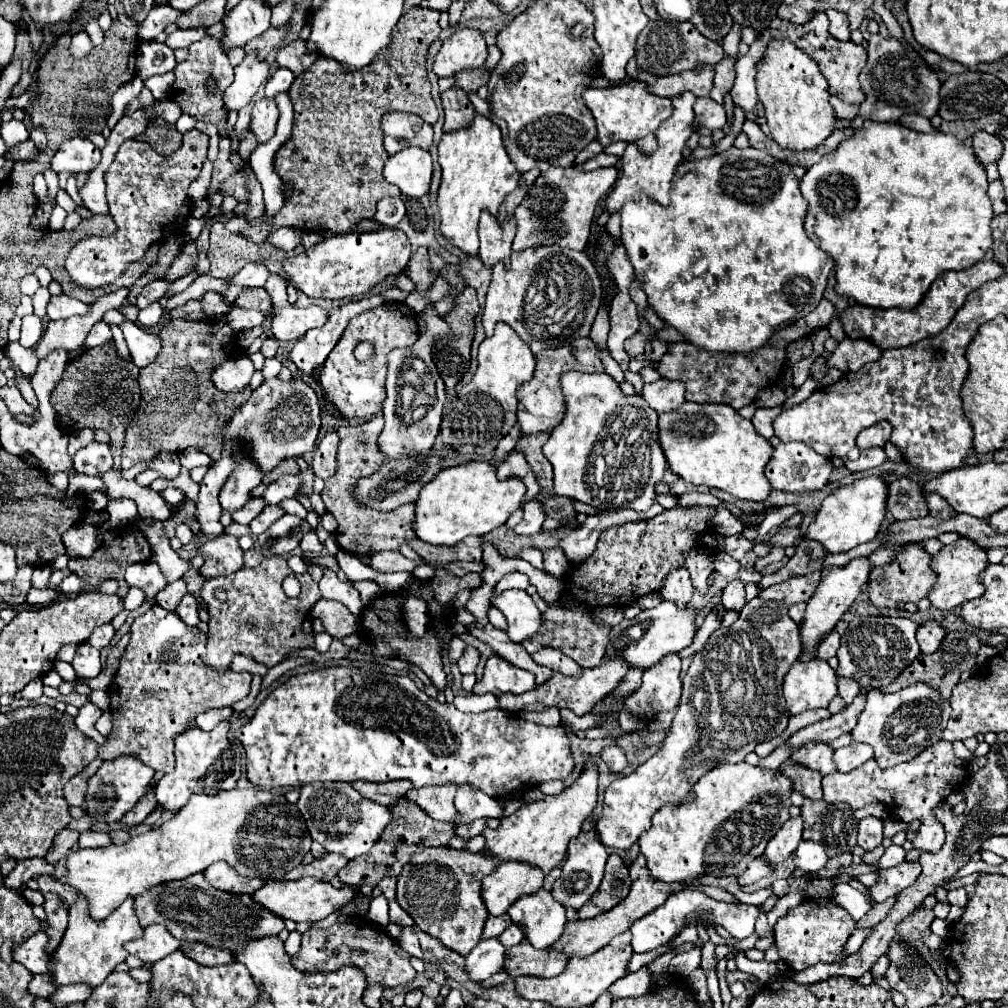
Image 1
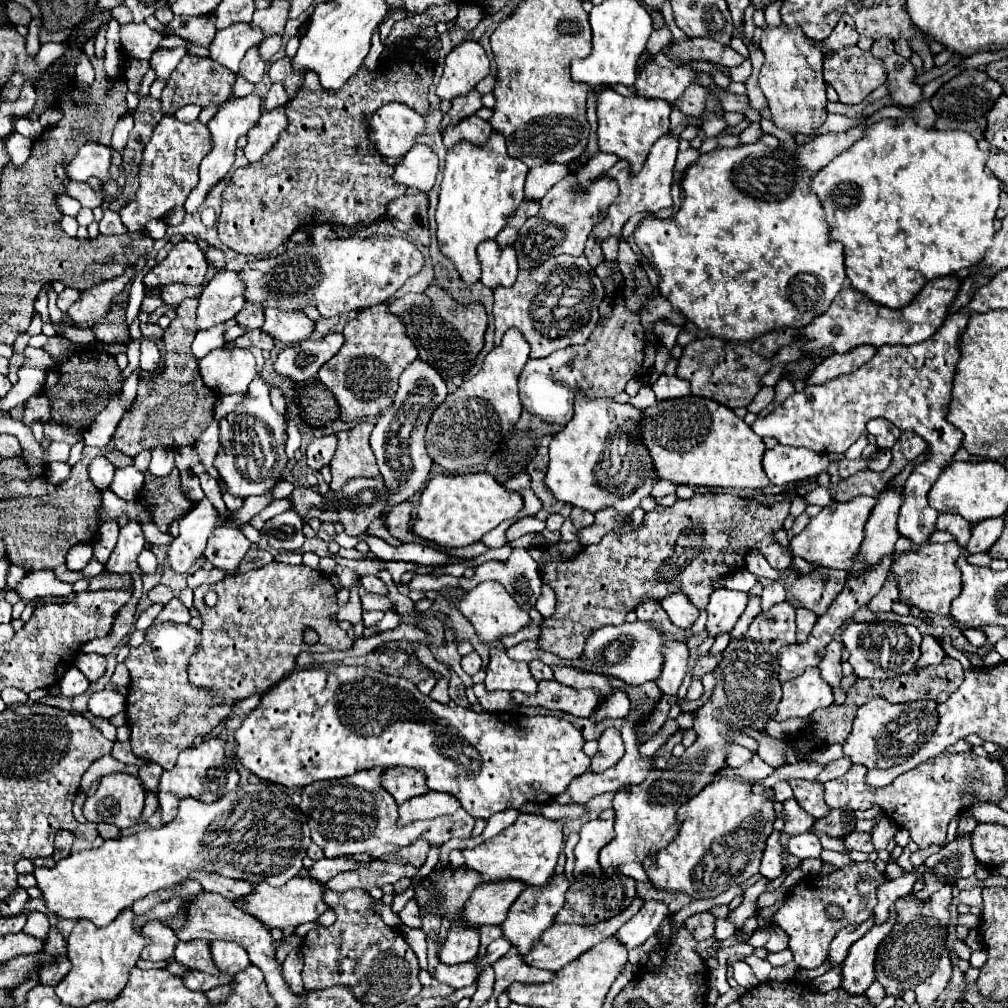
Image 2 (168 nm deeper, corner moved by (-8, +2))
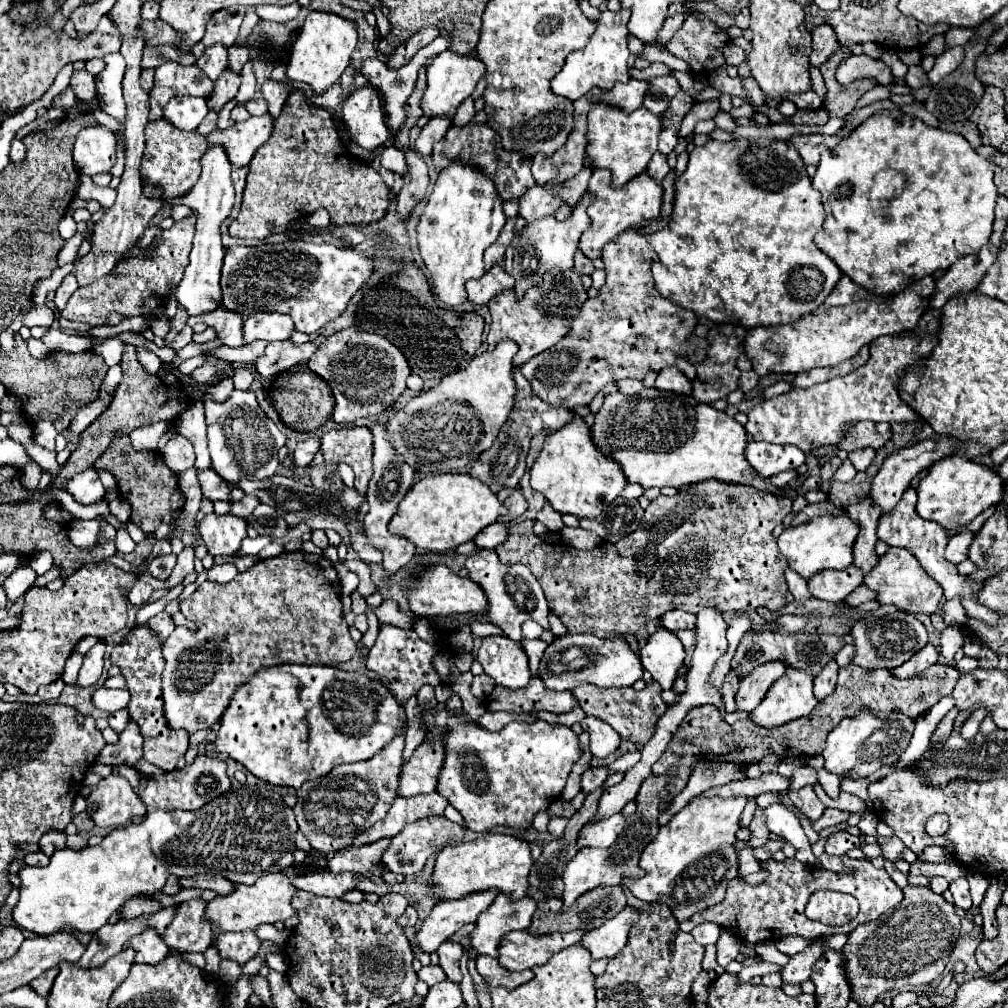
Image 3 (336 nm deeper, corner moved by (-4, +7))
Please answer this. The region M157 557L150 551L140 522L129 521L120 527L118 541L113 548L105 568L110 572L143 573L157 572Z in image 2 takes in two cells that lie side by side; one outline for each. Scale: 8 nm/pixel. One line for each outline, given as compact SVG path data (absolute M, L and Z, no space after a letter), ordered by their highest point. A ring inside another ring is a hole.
M129 521L124 527L120 527L118 541L113 548L109 560L106 561L105 568L110 572L139 573L142 571L137 563L137 556L149 547L140 522Z
M149 547L143 549L139 556L137 556L137 563L142 571L142 573L155 573L157 572L157 557L150 551Z

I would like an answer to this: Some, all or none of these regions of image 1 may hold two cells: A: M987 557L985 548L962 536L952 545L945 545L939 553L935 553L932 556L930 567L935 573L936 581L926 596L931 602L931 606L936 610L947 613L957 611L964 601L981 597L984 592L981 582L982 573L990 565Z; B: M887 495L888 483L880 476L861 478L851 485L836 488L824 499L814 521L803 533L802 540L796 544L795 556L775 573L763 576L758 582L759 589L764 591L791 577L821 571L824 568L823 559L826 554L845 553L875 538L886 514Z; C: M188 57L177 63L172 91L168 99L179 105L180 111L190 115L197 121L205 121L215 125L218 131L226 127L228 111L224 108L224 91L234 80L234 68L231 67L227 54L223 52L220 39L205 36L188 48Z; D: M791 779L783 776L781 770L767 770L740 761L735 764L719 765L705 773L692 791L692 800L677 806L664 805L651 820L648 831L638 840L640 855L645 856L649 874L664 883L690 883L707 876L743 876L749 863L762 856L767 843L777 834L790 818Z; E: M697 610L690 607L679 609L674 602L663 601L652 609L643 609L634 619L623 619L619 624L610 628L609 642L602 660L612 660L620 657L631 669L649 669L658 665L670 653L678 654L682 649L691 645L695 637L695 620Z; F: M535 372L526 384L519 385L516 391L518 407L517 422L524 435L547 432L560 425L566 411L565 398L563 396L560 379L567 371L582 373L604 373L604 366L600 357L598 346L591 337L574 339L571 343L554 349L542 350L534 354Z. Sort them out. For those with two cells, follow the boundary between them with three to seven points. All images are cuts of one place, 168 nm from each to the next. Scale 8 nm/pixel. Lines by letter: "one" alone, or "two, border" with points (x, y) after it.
A: one
B: two, border (802, 540), (814, 540), (826, 553)
C: one
D: one
E: one
F: one

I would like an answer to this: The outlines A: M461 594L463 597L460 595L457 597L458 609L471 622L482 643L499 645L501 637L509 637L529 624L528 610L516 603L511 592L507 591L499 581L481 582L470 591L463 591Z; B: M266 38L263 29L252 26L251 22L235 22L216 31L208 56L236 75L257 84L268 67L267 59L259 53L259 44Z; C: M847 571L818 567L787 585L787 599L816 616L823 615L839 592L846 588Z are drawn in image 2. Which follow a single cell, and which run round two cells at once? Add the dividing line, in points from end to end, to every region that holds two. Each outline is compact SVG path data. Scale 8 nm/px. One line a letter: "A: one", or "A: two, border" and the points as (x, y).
A: one
B: two, border (258, 46), (254, 44), (242, 57), (238, 73)
C: one

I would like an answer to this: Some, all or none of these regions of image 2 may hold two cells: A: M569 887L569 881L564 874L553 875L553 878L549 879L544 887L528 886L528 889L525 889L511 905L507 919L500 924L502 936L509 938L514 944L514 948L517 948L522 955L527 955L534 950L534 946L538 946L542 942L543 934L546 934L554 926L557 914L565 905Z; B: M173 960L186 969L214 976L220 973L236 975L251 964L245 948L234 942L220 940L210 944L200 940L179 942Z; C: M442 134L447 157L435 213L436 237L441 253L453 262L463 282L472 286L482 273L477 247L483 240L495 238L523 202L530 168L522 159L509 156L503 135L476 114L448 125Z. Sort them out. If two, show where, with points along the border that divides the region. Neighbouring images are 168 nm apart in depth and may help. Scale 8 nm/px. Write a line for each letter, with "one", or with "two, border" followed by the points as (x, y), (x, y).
A: one
B: two, border (210, 944), (211, 960), (220, 972)
C: two, border (493, 130), (481, 144), (461, 139), (448, 150)

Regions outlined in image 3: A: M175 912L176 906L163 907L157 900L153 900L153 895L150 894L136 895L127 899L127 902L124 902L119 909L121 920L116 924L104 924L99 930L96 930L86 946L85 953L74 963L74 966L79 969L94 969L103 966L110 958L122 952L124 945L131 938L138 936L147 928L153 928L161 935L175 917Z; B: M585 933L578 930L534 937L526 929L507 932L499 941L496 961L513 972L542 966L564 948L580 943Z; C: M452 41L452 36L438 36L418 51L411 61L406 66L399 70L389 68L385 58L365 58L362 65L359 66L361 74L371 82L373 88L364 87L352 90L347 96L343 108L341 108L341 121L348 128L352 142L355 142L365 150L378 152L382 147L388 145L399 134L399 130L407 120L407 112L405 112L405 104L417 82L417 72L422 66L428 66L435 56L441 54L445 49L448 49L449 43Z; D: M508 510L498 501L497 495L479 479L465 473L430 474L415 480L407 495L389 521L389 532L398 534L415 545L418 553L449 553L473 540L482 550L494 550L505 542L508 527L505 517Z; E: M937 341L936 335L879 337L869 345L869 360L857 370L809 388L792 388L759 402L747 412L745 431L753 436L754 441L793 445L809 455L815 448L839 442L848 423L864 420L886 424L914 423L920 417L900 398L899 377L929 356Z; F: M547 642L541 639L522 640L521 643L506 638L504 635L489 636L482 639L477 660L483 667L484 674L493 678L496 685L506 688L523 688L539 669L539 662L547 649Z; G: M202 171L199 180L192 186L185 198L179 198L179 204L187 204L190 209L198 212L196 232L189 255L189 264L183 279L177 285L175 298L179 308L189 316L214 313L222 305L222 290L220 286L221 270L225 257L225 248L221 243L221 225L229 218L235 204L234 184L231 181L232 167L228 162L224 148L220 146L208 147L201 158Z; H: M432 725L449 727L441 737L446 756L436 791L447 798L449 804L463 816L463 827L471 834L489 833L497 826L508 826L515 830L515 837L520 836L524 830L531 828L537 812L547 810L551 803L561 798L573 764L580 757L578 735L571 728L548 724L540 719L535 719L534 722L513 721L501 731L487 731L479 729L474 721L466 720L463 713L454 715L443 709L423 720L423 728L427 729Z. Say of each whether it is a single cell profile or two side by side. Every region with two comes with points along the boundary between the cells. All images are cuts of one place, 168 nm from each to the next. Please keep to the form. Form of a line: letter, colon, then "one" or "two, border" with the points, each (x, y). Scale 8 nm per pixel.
A: two, border (163, 908), (151, 914), (141, 914), (130, 919), (121, 920)
B: one
C: two, border (373, 88), (377, 90), (382, 101), (383, 124), (391, 140)
D: two, border (502, 519), (483, 527), (473, 539)
E: one
F: two, border (519, 643), (522, 645), (522, 650), (528, 659), (529, 669), (534, 675)
G: one
H: one

